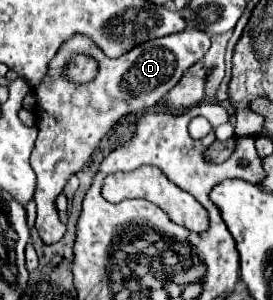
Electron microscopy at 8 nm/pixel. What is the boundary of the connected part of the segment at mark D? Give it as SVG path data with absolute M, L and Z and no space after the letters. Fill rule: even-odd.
M184 29L174 35L146 41L134 47L132 53L124 53L118 59L108 59L100 49L94 49L94 45L86 41L86 37L72 37L70 41L66 41L66 45L62 45L62 49L50 63L46 81L38 85L38 89L34 89L38 95L38 103L34 109L38 117L38 139L30 163L36 173L36 229L46 245L58 243L66 231L66 225L58 219L54 199L62 193L68 179L78 173L90 159L102 137L112 129L114 123L118 123L120 117L150 109L160 99L164 99L166 93L180 81L182 73L190 65L200 61L208 49L210 37L198 29ZM74 55L88 55L96 59L98 73L92 81L82 85L66 81L64 67L68 57Z

